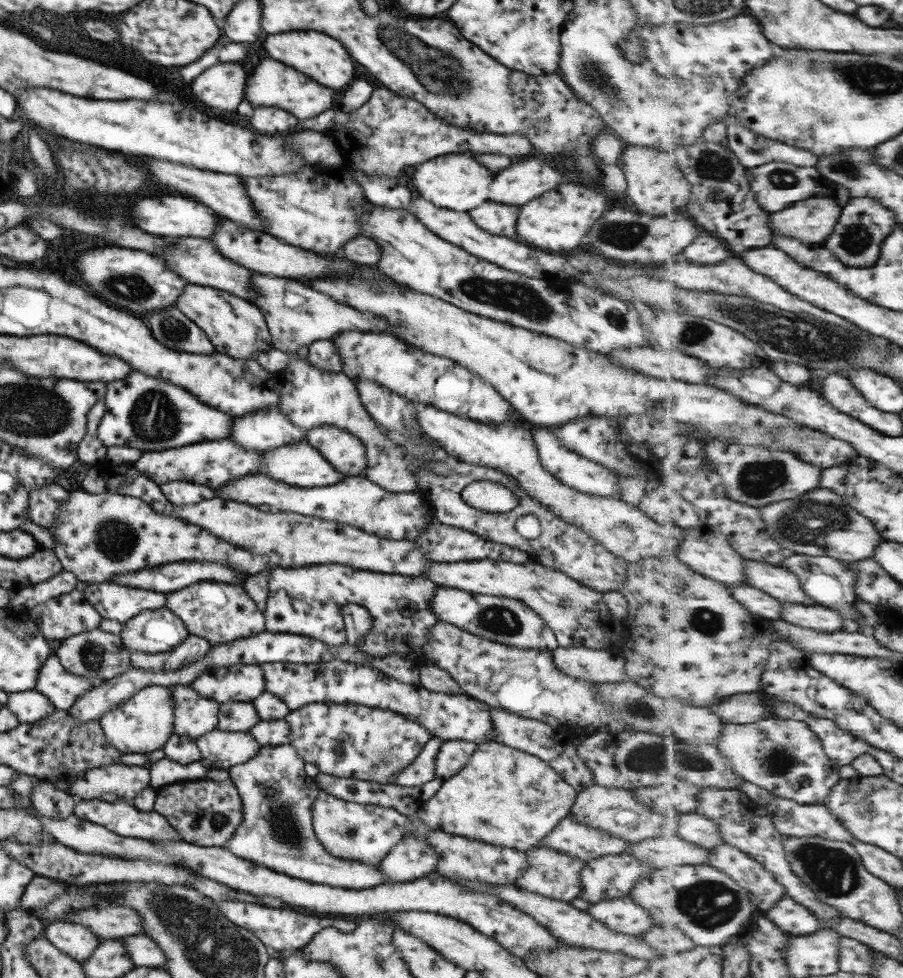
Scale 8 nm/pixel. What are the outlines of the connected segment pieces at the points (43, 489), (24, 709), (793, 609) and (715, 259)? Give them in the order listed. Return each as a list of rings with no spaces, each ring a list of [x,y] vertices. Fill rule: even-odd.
[[[55,482],[36,486],[28,494],[28,518],[39,526],[49,526],[69,493],[70,489],[66,490]]]
[[[34,688],[8,694],[6,706],[20,723],[35,723],[53,714],[54,706],[50,700]]]
[[[783,604],[783,620],[791,624],[824,633],[843,631],[843,618],[835,610],[825,606],[805,606],[805,604]]]
[[[699,236],[684,250],[683,257],[699,265],[716,265],[733,256],[728,245],[726,241],[711,236]]]

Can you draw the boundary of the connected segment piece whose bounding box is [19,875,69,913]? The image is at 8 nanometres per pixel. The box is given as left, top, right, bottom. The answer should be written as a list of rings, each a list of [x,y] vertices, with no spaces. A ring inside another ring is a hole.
[[[34,875],[23,889],[19,909],[30,913],[43,909],[64,890],[68,890],[68,887],[69,885],[62,881]]]

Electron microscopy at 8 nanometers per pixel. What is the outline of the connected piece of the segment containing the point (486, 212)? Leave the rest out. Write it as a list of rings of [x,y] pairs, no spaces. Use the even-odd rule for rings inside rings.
[[[485,202],[485,206],[477,206],[467,214],[481,230],[495,236],[515,238],[517,206],[501,206],[495,202]]]

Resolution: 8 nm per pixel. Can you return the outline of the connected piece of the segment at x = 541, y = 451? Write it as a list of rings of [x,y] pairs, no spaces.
[[[539,428],[533,432],[532,442],[536,448],[539,464],[552,474],[562,485],[574,488],[576,491],[599,496],[617,497],[616,494],[616,477],[615,473],[608,468],[587,460],[584,456],[565,448],[551,430]]]

